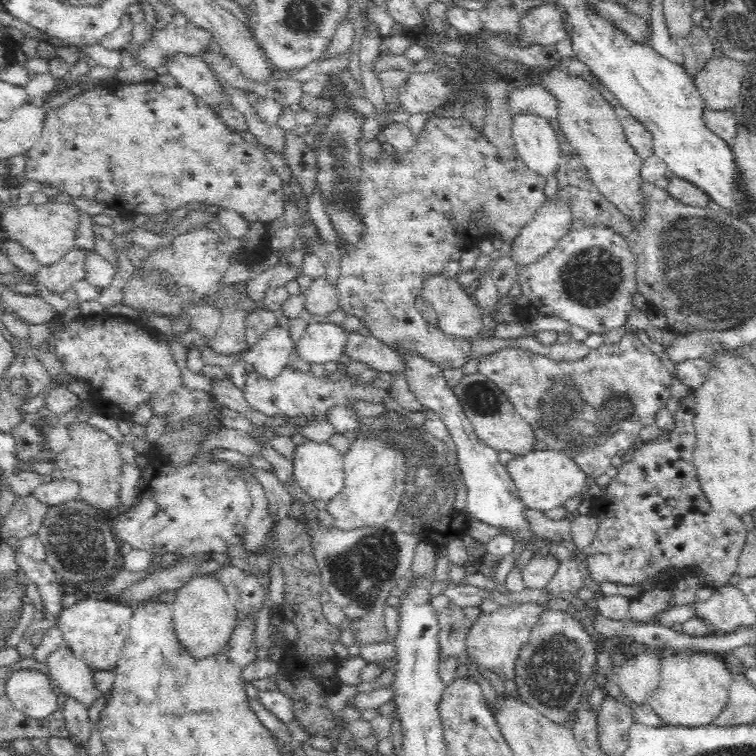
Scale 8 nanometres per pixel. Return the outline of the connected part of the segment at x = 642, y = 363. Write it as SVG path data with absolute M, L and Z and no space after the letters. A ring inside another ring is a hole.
M629 331L625 336L622 336L622 340L617 344L603 344L597 350L590 350L586 358L582 360L576 360L576 362L564 362L556 361L535 354L525 349L521 349L514 346L508 346L502 348L502 350L494 351L493 354L480 356L478 359L478 373L482 374L488 380L492 380L496 386L500 387L500 390L509 398L509 401L514 405L516 412L525 418L530 424L530 427L536 432L537 441L542 441L547 445L548 449L563 450L566 454L570 454L576 462L579 463L580 468L589 477L598 477L606 475L606 470L610 468L612 458L617 454L624 454L630 447L634 446L635 440L639 438L639 433L646 428L646 426L654 425L655 418L659 410L666 409L666 402L670 400L670 388L672 388L672 374L669 374L668 370L663 365L663 362L652 352L648 346L644 345L636 334Z

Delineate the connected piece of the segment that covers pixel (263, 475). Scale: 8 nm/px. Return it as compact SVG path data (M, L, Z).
M255 469L253 474L265 490L265 495L268 498L267 508L274 524L290 517L293 496L276 474L260 469Z

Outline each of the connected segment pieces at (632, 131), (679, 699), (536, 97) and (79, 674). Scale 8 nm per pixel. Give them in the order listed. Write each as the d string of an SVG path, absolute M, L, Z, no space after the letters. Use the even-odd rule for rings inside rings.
M616 105L615 111L636 154L643 160L651 157L654 154L652 133L622 105Z
M691 649L664 653L658 688L646 703L665 724L677 727L712 725L712 720L718 718L728 704L733 682L734 675L728 671L724 656Z
M542 83L511 89L508 103L510 115L528 110L547 119L559 117L558 99Z
M64 642L47 656L45 662L52 683L56 688L60 688L66 698L72 697L88 708L105 695L96 688L94 670L83 660L76 658Z

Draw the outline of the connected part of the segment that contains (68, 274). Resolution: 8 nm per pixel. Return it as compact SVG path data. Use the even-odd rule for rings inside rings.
M75 247L74 249L70 250L70 252L67 252L66 256L63 256L60 260L58 260L58 262L54 262L54 264L48 264L48 266L40 266L40 270L38 270L36 274L27 275L30 275L32 280L36 280L38 284L45 286L48 291L53 292L55 295L62 296L66 290L71 288L72 282L76 282L85 278L85 260L87 254L92 252L94 252L94 250L88 251Z

